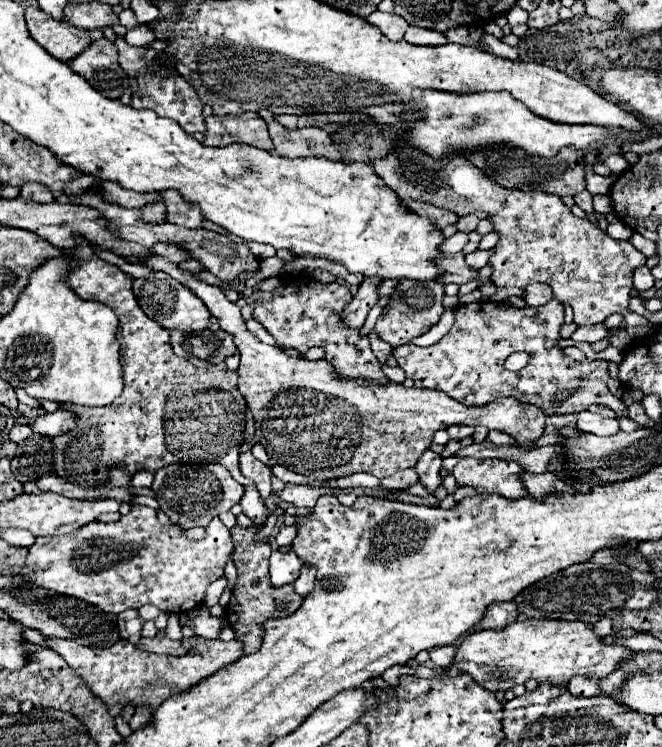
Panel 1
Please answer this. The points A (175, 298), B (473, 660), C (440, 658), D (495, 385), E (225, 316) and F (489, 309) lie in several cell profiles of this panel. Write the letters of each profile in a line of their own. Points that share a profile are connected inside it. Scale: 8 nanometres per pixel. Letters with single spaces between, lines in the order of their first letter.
A
B
C
D F
E

